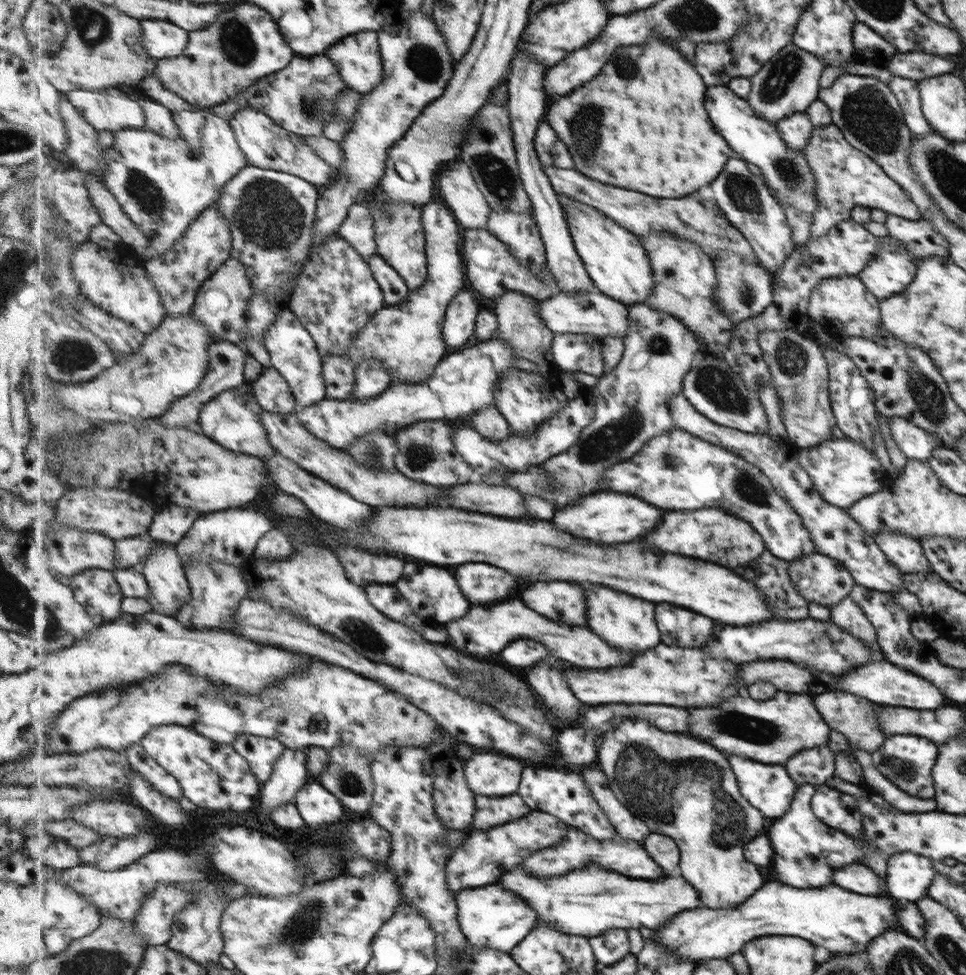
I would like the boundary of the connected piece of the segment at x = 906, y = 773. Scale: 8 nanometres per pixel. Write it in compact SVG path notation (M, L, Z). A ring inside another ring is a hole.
M889 736L883 740L883 744L879 750L871 752L871 762L874 769L881 773L891 784L903 790L911 796L919 798L933 798L935 788L931 782L931 770L933 770L934 762L937 760L938 748L937 744L929 742L927 738L921 736Z

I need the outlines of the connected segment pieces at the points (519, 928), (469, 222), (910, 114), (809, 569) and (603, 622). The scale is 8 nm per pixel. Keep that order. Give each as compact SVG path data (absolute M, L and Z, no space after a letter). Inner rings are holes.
M500 883L466 888L456 893L459 924L468 942L479 948L495 948L510 953L541 922L537 911L518 894Z
M465 161L441 172L438 183L440 194L463 229L488 229L493 210Z
M891 75L887 86L894 93L898 105L902 109L902 117L913 136L921 137L931 131L930 124L924 119L920 109L918 81Z
M815 552L788 561L787 572L799 596L828 608L848 596L855 586L854 578L839 562Z
M583 584L587 590L587 598L591 598L588 604L589 628L595 630L605 642L615 648L621 648L625 652L643 653L649 648L655 648L662 643L662 634L657 626L656 616L657 604L641 598L633 598L631 594L623 594L605 586L591 586Z

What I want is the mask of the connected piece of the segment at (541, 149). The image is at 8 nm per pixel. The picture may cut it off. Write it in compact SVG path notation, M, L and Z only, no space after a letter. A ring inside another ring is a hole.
M547 121L538 126L534 143L543 165L555 165L566 169L577 167L569 147Z

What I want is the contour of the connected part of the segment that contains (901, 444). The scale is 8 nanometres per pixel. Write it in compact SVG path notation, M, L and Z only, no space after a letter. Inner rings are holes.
M889 417L889 434L903 456L911 460L927 461L938 446L934 436L906 418Z

